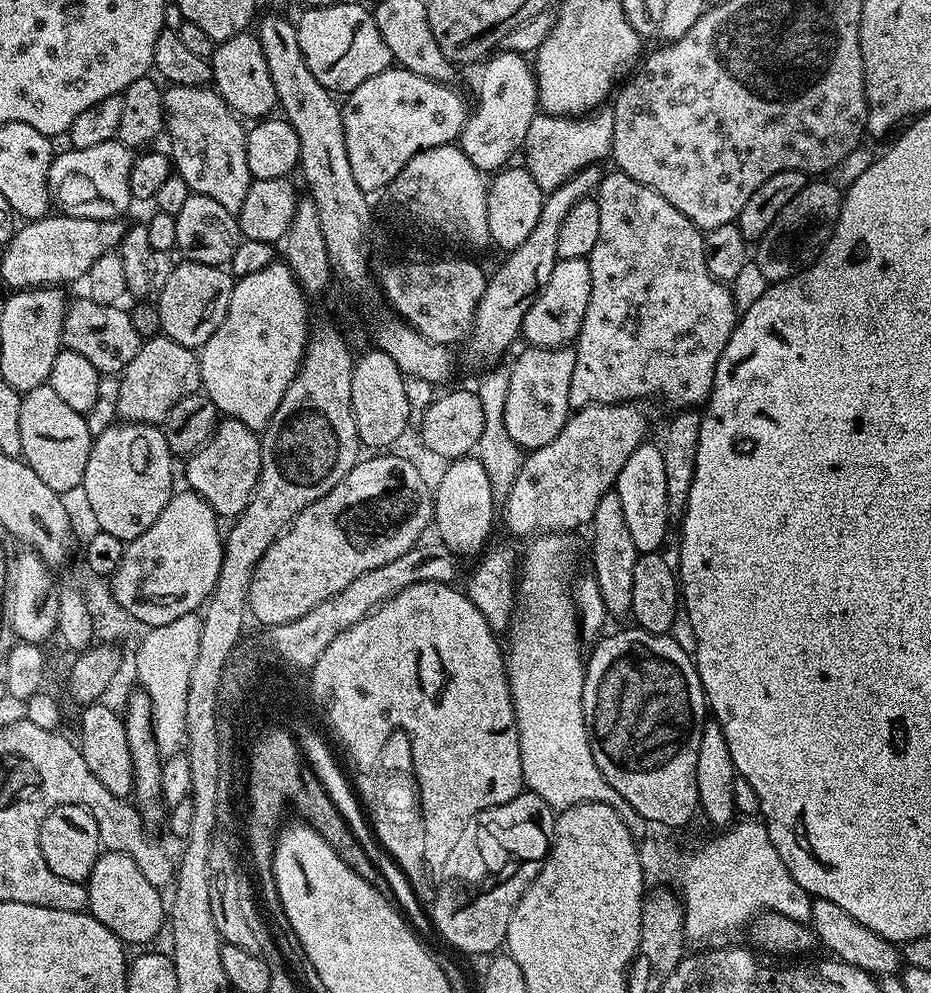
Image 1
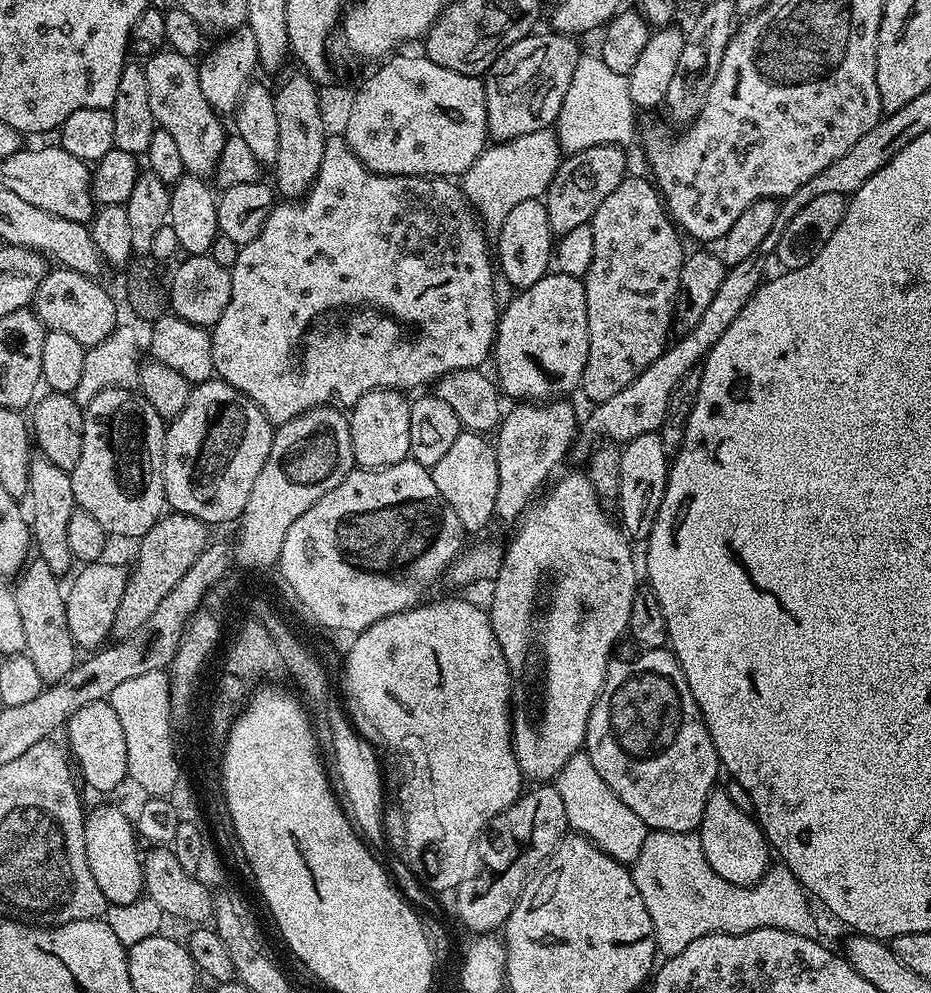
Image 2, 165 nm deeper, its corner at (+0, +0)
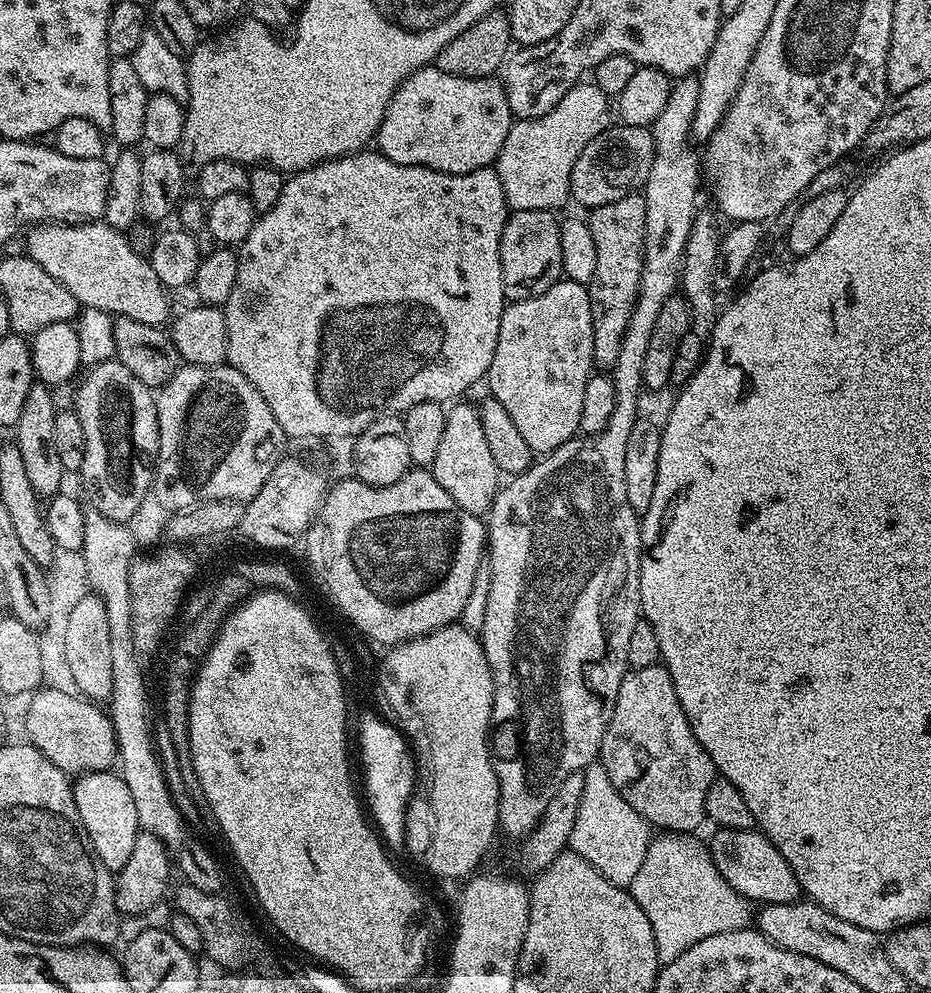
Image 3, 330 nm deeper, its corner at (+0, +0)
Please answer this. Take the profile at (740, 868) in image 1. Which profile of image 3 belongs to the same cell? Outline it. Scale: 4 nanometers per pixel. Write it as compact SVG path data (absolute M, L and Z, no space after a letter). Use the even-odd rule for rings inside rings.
M660 834L653 839L646 850L646 858L642 858L642 867L634 874L634 882L630 886L632 897L642 906L646 918L654 934L656 956L660 961L667 962L678 958L694 942L702 938L710 938L714 934L726 934L734 930L749 927L754 920L754 908L743 896L739 896L718 874L712 861L712 854L707 843L704 844L692 834Z

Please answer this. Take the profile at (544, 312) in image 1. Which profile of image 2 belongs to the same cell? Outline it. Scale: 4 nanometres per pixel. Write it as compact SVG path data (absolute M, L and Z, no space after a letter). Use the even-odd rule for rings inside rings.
M552 270L534 286L517 291L499 313L494 360L495 356L494 376L505 397L516 396L512 398L520 402L547 402L577 391L588 357L583 279Z

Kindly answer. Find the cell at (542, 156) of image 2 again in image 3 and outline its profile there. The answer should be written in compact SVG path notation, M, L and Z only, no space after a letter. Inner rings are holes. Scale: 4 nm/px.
M581 82L565 94L554 110L533 120L516 120L513 123L494 165L512 212L552 212L569 203L570 174L574 170L574 162L578 162L578 154L586 150L591 140L610 127L608 104L610 97L598 90L595 82Z

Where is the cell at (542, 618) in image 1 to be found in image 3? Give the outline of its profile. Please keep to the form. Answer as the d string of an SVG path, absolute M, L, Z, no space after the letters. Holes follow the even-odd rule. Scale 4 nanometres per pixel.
M593 762L583 769L583 774L582 803L578 806L578 818L574 818L574 830L568 839L571 851L586 858L586 862L590 862L590 866L611 884L631 886L654 839L650 825L634 806L630 806L630 802L626 802L626 798L622 798L622 794L618 794L618 790L614 790L614 782L610 782L610 774L606 774L602 765Z

